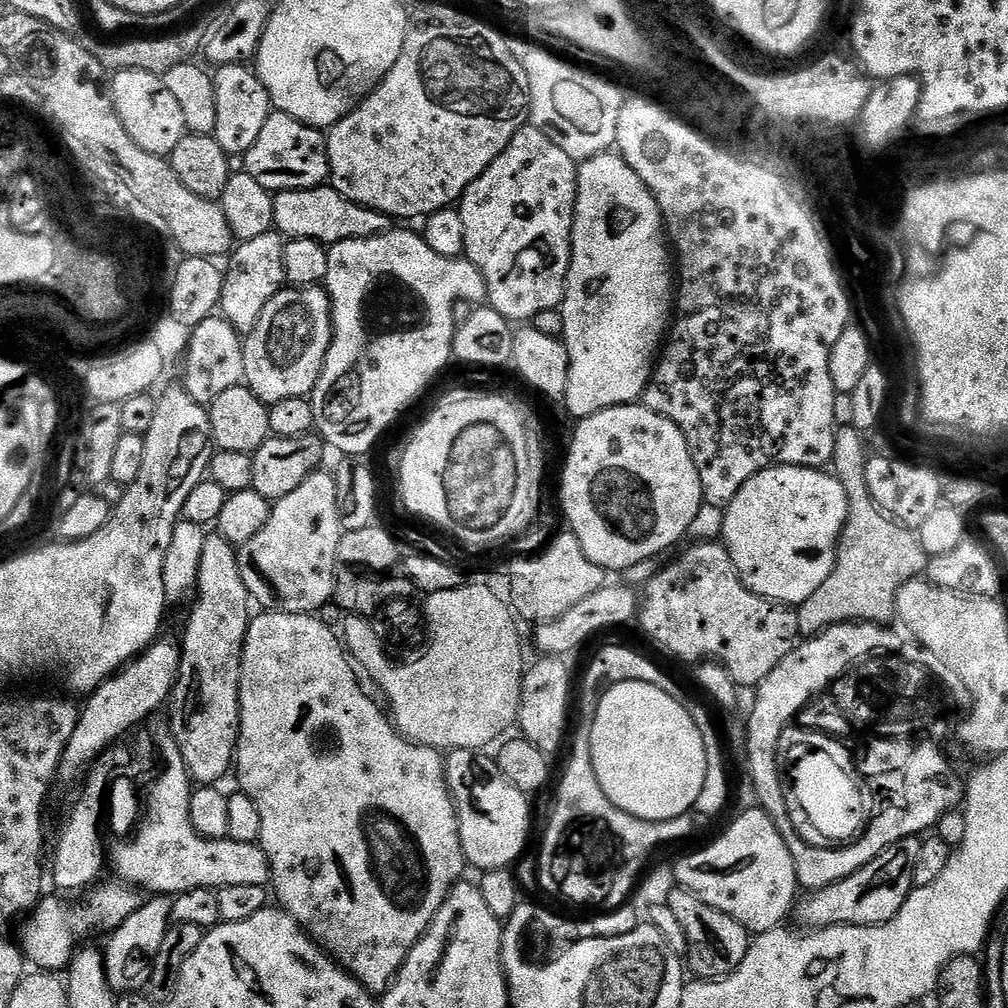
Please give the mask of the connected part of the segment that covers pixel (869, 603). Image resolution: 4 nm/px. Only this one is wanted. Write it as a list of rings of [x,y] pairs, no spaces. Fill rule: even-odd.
[[[837,427],[830,468],[842,490],[846,490],[848,517],[840,535],[840,545],[836,547],[836,565],[830,578],[796,608],[800,634],[804,638],[819,636],[836,624],[891,625],[891,620],[897,619],[896,599],[900,587],[907,580],[923,577],[928,570],[930,557],[920,545],[919,535],[884,515],[870,498],[870,490],[866,490],[870,452],[864,449],[864,440],[857,428]]]

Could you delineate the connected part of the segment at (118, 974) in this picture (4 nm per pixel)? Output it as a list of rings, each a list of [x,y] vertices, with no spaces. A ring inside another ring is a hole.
[[[156,894],[149,897],[144,906],[135,911],[130,918],[122,922],[122,926],[112,930],[109,942],[104,946],[104,969],[107,972],[108,984],[118,994],[127,993],[132,980],[147,977],[151,971],[152,960],[162,946],[166,930],[170,926],[175,897]]]

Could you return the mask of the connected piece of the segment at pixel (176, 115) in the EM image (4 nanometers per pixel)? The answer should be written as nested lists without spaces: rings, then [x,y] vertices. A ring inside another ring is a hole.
[[[122,70],[111,77],[110,95],[118,118],[122,118],[122,126],[126,126],[126,134],[130,134],[130,138],[134,138],[134,142],[138,142],[138,146],[142,146],[142,150],[155,156],[171,157],[174,146],[178,146],[178,142],[182,142],[186,129],[182,109],[178,107],[174,94],[170,94],[170,89],[166,86],[163,76],[155,76],[146,70]]]

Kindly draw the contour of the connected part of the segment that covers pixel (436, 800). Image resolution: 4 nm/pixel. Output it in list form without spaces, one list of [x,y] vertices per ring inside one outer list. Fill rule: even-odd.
[[[264,610],[259,614],[261,616],[253,615],[248,621],[248,637],[240,667],[240,738],[236,742],[234,776],[240,779],[239,791],[245,792],[258,806],[258,814],[262,814],[262,834],[258,843],[270,862],[270,884],[275,899],[276,896],[280,899],[277,900],[279,907],[289,912],[301,928],[367,992],[383,994],[399,974],[412,947],[430,926],[434,914],[438,914],[450,890],[461,883],[463,876],[460,875],[466,869],[456,803],[448,792],[448,779],[444,776],[445,757],[437,749],[414,744],[396,731],[385,709],[381,705],[380,709],[360,689],[352,673],[353,661],[346,655],[341,637],[337,633],[335,636],[332,633],[335,631],[323,620],[302,612]]]

